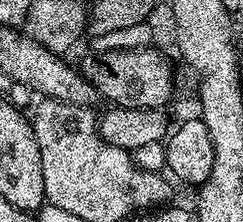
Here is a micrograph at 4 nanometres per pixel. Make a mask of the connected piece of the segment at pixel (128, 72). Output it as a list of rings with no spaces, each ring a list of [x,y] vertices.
[[[152,45],[131,46],[124,50],[103,51],[101,53],[83,49],[75,52],[76,71],[96,88],[101,96],[109,99],[109,104],[117,107],[163,108],[164,102],[172,95],[172,83],[160,64],[160,55]]]

